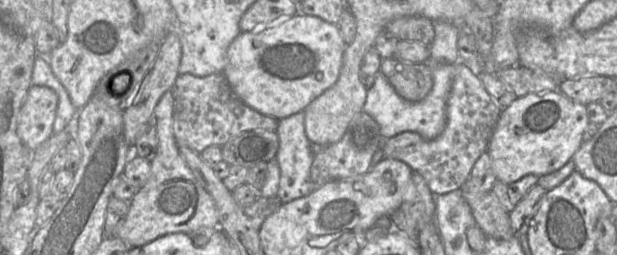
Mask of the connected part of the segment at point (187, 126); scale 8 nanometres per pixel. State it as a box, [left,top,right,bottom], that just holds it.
[171,72,277,154]

